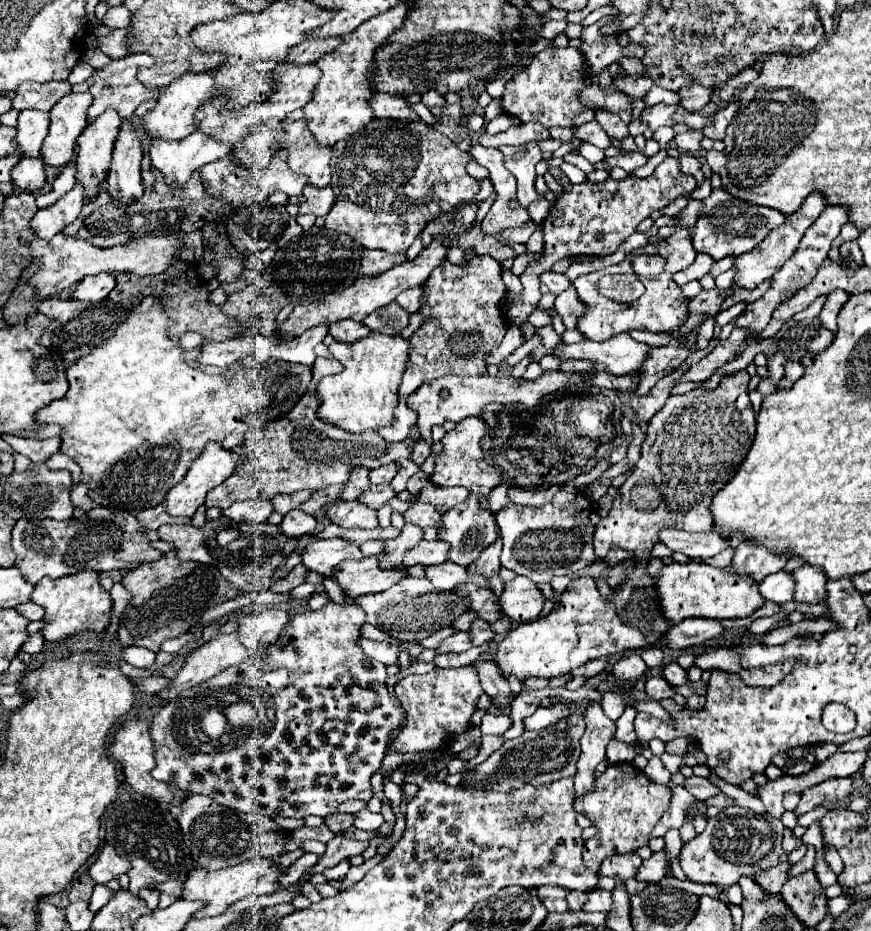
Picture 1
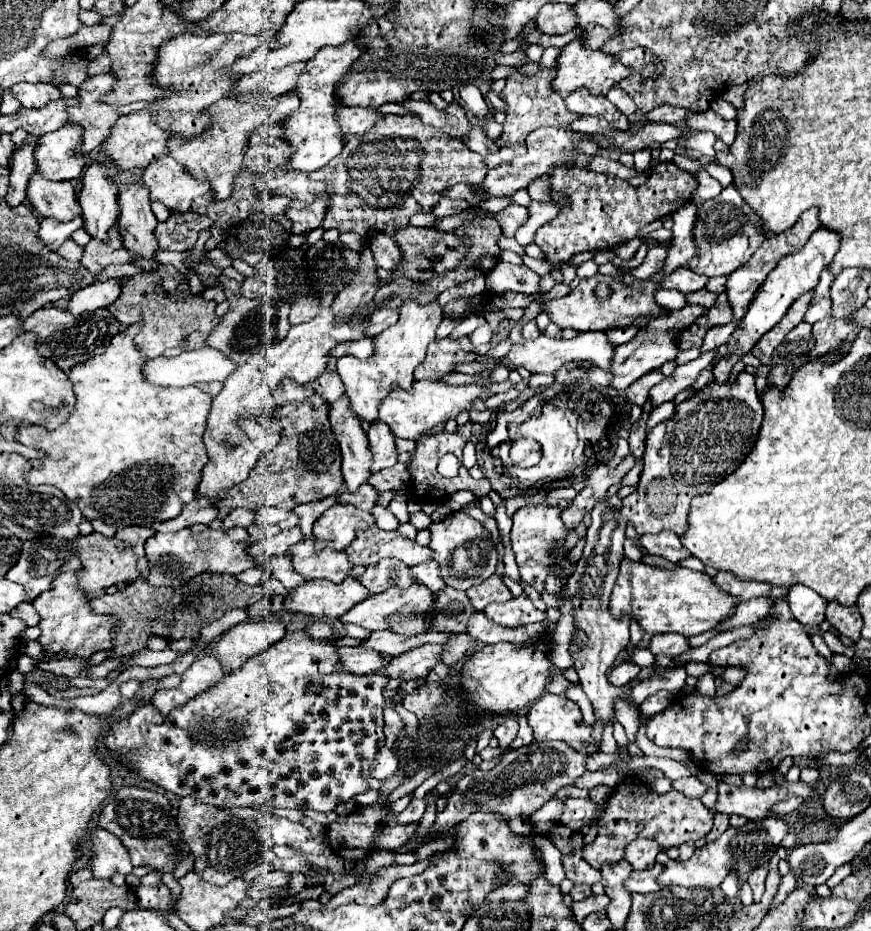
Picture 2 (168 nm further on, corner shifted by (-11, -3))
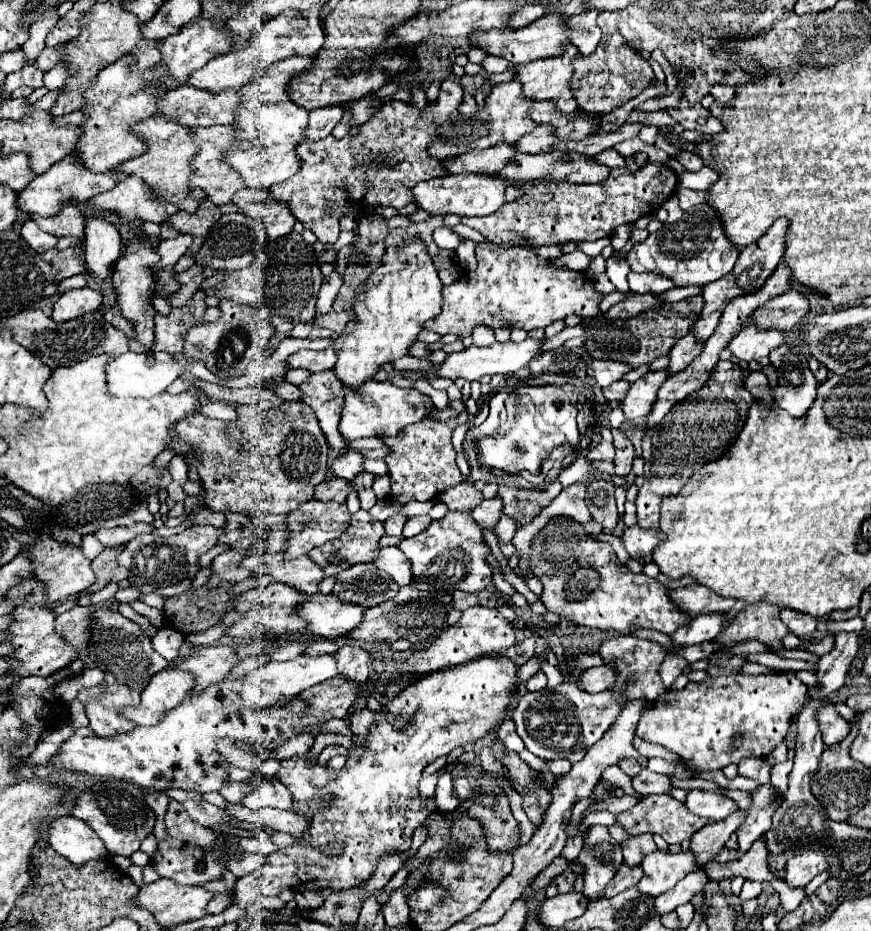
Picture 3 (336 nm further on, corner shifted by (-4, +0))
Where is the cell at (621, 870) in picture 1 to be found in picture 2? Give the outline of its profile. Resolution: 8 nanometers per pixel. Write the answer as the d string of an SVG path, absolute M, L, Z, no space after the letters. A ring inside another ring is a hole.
M636 840L628 846L624 858L632 864L634 870L646 870L656 864L656 854L660 854L662 848L654 840Z

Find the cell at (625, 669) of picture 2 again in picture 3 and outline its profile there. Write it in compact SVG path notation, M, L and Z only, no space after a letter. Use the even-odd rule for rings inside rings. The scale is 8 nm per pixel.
M609 665L591 667L581 673L581 689L587 693L601 693L613 685L613 679L617 679L617 671Z

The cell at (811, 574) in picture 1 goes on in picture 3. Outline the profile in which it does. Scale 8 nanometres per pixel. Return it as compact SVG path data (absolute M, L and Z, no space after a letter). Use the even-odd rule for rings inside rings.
M789 609L781 611L781 619L789 627L789 631L797 637L809 637L817 627L817 619L813 619L813 615L801 615Z

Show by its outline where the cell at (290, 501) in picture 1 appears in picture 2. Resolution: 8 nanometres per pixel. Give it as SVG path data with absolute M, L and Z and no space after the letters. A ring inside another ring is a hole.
M258 508L256 510L256 518L254 524L256 526L272 526L272 524L280 524L280 522L292 522L292 526L298 524L298 516L292 510L280 510L280 508Z

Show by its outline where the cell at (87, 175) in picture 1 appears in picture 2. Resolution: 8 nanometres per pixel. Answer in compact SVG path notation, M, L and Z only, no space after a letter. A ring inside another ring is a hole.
M92 164L84 172L84 188L78 194L80 206L84 210L84 230L90 238L108 242L110 230L118 224L120 206L114 182L106 176L108 168L102 164Z

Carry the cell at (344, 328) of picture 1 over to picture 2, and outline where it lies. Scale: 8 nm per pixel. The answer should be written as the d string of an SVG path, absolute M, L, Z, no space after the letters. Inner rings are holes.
M360 338L360 340L354 340L354 342L342 342L340 346L336 346L330 356L334 358L342 358L342 356L356 356L360 360L368 358L368 354L372 354L372 338Z

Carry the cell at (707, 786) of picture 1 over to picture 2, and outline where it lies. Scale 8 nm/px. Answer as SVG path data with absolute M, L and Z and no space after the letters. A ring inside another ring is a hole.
M686 776L686 778L678 778L672 782L672 790L682 792L688 798L700 798L706 790L706 784L702 784L696 776Z

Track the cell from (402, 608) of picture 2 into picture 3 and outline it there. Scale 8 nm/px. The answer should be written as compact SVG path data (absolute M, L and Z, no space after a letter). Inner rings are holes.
M315 593L311 595L305 603L299 607L299 615L309 621L307 631L335 639L349 635L357 623L361 623L365 613L365 607L357 607L353 603L341 603L333 595L321 595Z

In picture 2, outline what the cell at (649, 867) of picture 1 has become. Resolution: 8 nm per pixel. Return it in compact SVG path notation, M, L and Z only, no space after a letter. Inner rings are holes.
M654 864L652 868L646 868L646 870L640 870L640 872L632 872L626 878L624 888L628 892L640 892L640 894L656 892L656 890L660 890L660 886L656 886L656 874L660 874L660 870L662 870L662 866Z

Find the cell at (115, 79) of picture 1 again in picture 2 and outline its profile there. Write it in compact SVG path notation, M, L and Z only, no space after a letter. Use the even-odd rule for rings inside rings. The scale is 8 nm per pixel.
M100 74L86 78L78 86L78 104L68 108L68 124L84 128L82 144L78 148L80 154L88 154L94 148L98 148L110 132L110 126L118 120L118 106L100 102L100 96L108 94L114 82L116 78L112 74Z

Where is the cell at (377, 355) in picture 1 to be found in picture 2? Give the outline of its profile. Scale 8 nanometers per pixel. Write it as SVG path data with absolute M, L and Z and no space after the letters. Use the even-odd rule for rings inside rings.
M406 300L398 308L398 314L400 318L392 328L374 336L374 354L370 360L358 360L352 356L338 358L338 374L346 386L350 406L366 424L376 422L376 410L388 390L392 390L392 384L398 384L400 388L412 386L414 370L424 362L426 348L436 340L436 328L444 318L436 300L426 306L418 304L416 300Z

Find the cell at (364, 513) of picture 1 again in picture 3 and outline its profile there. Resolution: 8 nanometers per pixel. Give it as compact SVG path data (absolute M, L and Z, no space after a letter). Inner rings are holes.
M317 499L303 503L285 519L291 533L285 555L289 559L309 555L313 547L321 547L323 543L341 537L349 527L349 521L351 513L343 503L323 503Z

